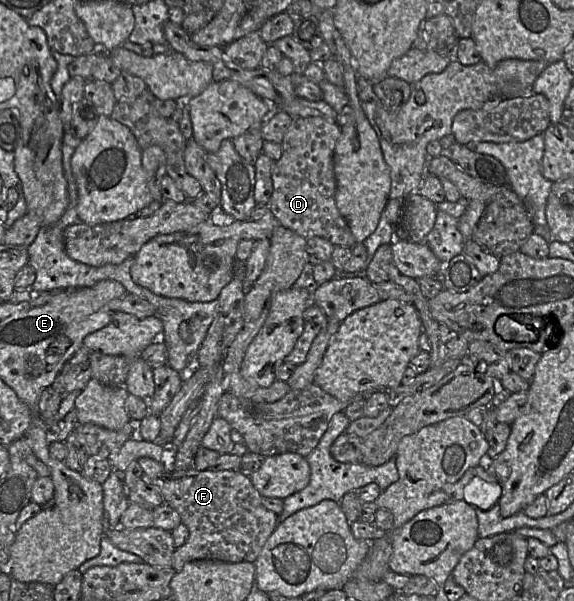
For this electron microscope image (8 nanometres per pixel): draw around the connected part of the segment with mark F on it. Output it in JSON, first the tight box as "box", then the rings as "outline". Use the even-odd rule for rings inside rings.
{"box":[152,466,278,572],"outline":[[[194,466],[186,470],[165,471],[152,478],[163,496],[164,502],[175,509],[181,522],[188,528],[189,536],[186,542],[175,549],[173,553],[173,568],[179,572],[185,563],[194,560],[219,560],[224,562],[254,562],[258,557],[268,537],[277,527],[278,515],[263,506],[262,496],[254,488],[250,476],[236,470],[197,470]]]}

